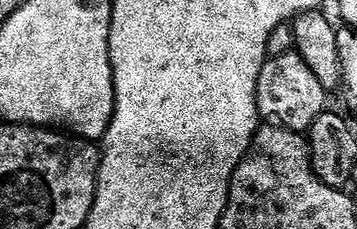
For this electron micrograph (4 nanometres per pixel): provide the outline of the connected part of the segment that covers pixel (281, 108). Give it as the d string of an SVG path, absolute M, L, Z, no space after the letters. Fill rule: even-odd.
M293 51L282 58L265 60L258 78L258 110L265 121L289 128L291 132L307 133L314 122L329 107L330 92L318 82L318 77L310 71L310 66Z

